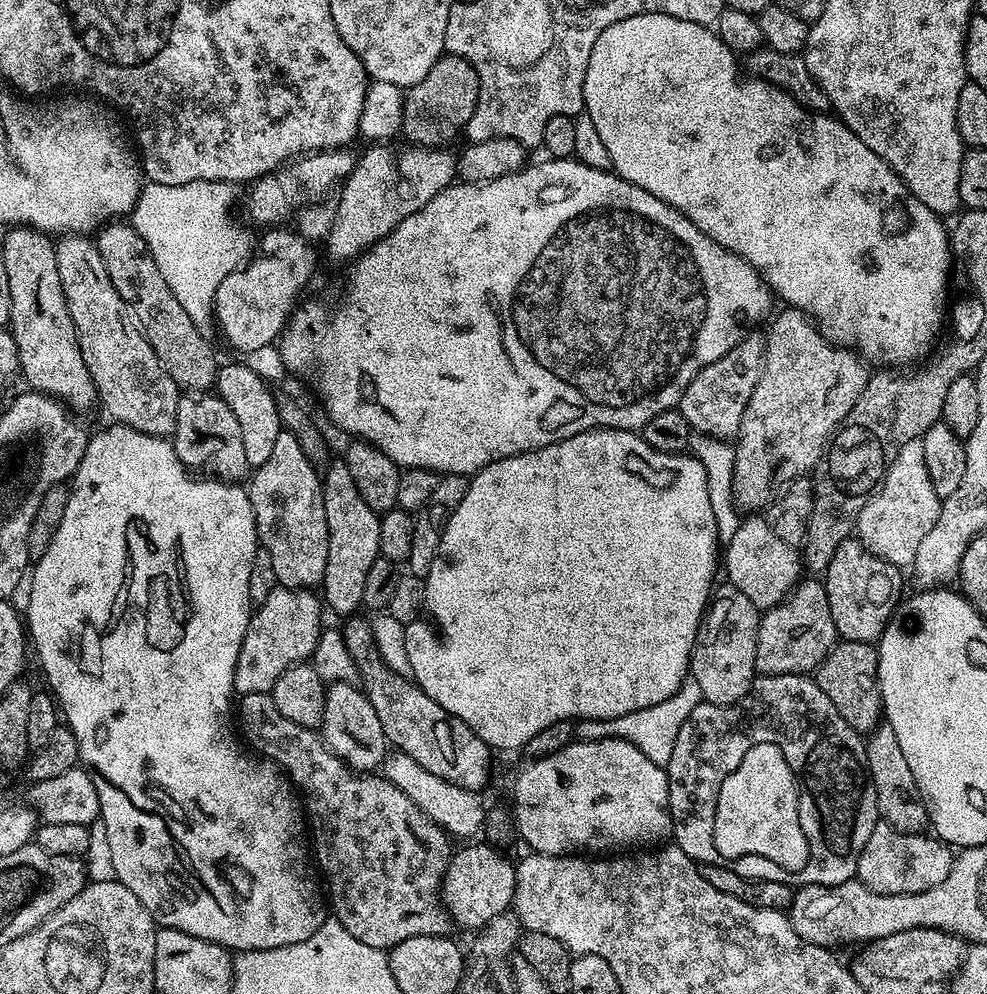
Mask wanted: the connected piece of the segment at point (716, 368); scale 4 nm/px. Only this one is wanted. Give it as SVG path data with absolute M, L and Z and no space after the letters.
M753 330L745 336L743 342L734 346L718 362L710 362L686 386L682 394L678 410L686 418L693 433L710 436L714 440L731 441L740 434L742 414L750 402L750 394L754 394L754 386L758 386L758 378L764 365L764 345L766 336L763 331Z

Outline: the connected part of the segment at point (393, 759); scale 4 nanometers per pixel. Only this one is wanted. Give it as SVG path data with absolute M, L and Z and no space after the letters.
M393 751L385 756L382 775L394 786L398 786L398 790L402 790L402 794L406 794L406 798L410 798L410 802L414 802L418 810L425 812L433 824L443 828L449 837L472 836L475 832L477 835L483 829L486 804L480 801L481 793L471 792L462 786L454 786L454 782L446 782L446 778L438 778L438 774L430 774L430 770L418 766L418 762L410 758L410 754Z

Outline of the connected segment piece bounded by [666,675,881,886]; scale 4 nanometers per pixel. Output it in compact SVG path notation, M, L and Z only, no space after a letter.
M762 676L752 681L752 688L738 704L709 704L694 706L690 718L682 722L678 742L674 742L674 754L670 754L667 766L668 809L672 815L671 835L676 836L675 847L680 848L697 865L712 864L718 860L712 848L712 814L714 798L720 780L732 774L740 760L740 754L756 740L774 740L778 748L784 748L790 764L796 770L806 770L806 820L810 822L810 864L806 872L796 878L782 878L793 886L805 884L841 884L856 875L862 846L874 834L874 826L881 823L878 810L878 794L874 790L872 775L868 769L868 749L865 741L834 710L834 702L822 694L815 679L802 676Z

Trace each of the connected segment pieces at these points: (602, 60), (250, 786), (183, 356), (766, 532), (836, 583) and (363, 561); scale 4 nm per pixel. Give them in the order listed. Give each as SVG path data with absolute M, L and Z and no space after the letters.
M638 14L634 18L614 22L602 30L598 42L594 42L594 50L590 50L590 62L586 66L584 111L590 114L590 122L594 122L598 135L602 137L602 146L610 150L616 175L654 194L654 198L662 198L662 202L690 218L690 222L694 222L702 234L714 238L718 246L750 262L769 289L779 299L781 296L785 300L785 305L806 313L818 325L820 333L833 344L855 349L865 361L880 364L876 366L908 364L912 356L927 357L937 347L936 335L940 332L940 323L943 320L945 323L946 309L949 307L948 275L952 272L952 264L954 268L954 257L945 221L930 210L930 206L918 202L915 196L909 194L908 187L902 178L898 178L896 171L878 158L878 154L874 154L874 150L870 150L870 146L866 146L858 134L851 132L843 120L827 111L813 112L805 108L790 93L783 92L766 80L743 80L736 60L737 53L731 52L711 27L686 22L682 18L670 18L670 14Z
M112 422L112 423L109 423L109 425L110 425L110 426L109 426L109 428L104 428L104 429L102 429L102 430L101 430L101 432L100 432L100 433L98 433L98 434L97 434L97 436L96 436L96 433L95 433L95 435L93 435L93 436L92 436L92 437L91 437L91 439L89 439L89 441L88 441L88 445L87 445L87 446L86 446L86 454L82 454L82 462L81 462L81 463L80 463L80 465L79 465L79 466L78 466L78 470L77 470L77 471L76 471L76 474L75 474L75 476L73 476L73 477L72 477L72 479L71 479L71 481L70 481L70 491L69 491L69 494L68 494L68 501L67 501L67 502L66 502L66 514L62 514L62 522L58 522L58 530L54 530L54 538L53 538L53 539L52 539L52 541L50 541L50 546L49 546L49 548L48 548L48 549L47 549L47 550L46 550L46 554L42 554L42 558L41 558L41 559L40 559L40 560L38 560L38 561L35 561L35 564L34 564L34 567L33 567L33 568L32 568L32 569L31 569L31 572L30 572L30 583L29 583L29 584L28 584L28 585L27 585L27 588L28 588L28 587L29 587L29 588L28 588L28 616L27 616L27 612L26 612L26 632L27 632L27 635L28 635L28 636L29 636L29 637L30 637L30 644L31 644L31 647L32 647L32 644L33 644L33 646L34 646L34 647L36 647L36 656L37 656L37 658L38 658L38 659L40 659L40 668L41 668L41 670L42 670L42 671L44 671L44 676L45 676L45 678L46 678L46 679L48 679L48 684L49 684L49 686L48 686L48 685L47 685L47 687L48 687L48 688L49 688L49 689L50 689L50 692L51 692L51 695L52 695L52 696L53 696L53 697L54 697L54 699L55 699L55 701L56 701L56 703L57 703L57 705L58 705L58 708L59 708L59 711L60 711L60 712L61 712L61 713L62 713L62 720L63 720L63 723L64 723L64 724L65 724L65 725L66 725L66 726L67 726L67 728L68 728L68 729L70 729L70 731L72 731L72 733L73 733L73 734L74 734L74 738L78 738L78 750L79 750L79 751L80 751L80 764L81 764L81 765L83 765L83 767L84 767L84 768L85 768L85 769L87 769L87 771L89 771L89 772L91 772L91 773L92 773L92 775L93 775L93 778L92 778L92 781L93 781L93 782L94 782L94 790L98 790L98 802L99 802L99 803L100 803L100 821L102 821L102 823L104 823L104 825L105 825L105 826L106 826L106 842L110 842L110 862L114 862L114 877L115 877L115 879L117 879L117 880L119 880L119 881L120 881L120 884L121 884L121 885L122 885L122 886L126 886L126 890L130 890L130 894L134 894L134 898L138 898L138 902L142 902L142 906L146 906L146 910L147 910L147 911L148 911L148 912L149 912L149 914L150 914L150 915L151 915L151 916L152 916L152 919L153 919L153 920L155 920L155 921L156 921L156 923L157 923L157 925L159 925L159 927L161 927L161 928L173 928L173 929L174 929L174 930L182 930L182 931L183 931L183 932L185 932L185 933L186 933L186 934L190 934L190 935L191 935L191 936L193 936L193 937L194 937L194 938L202 938L202 939L203 939L203 940L209 940L209 941L210 941L210 942L214 942L214 943L215 943L215 944L221 944L221 945L222 945L222 947L224 947L224 948L226 948L226 949L229 949L229 950L231 950L231 951L232 951L232 952L233 952L233 953L236 953L236 954L239 954L239 953L242 953L242 952L253 952L253 951L254 951L254 950L274 950L274 949L275 949L275 948L277 948L277 947L278 947L278 946L290 946L290 945L291 945L291 944L293 944L293 943L294 943L294 942L306 942L306 938L310 938L310 934L314 934L314 930L318 930L318 926L322 926L322 925L323 925L323 924L324 924L324 921L325 921L325 919L326 919L326 900L325 900L325 897L324 897L324 896L323 896L323 895L322 895L322 888L321 888L321 885L320 885L320 884L319 884L319 883L318 883L318 880L317 880L317 884L318 884L318 885L316 885L316 880L315 880L315 878L314 878L314 877L312 877L312 868L313 868L313 865L312 865L312 864L311 864L311 863L310 863L310 848L309 848L309 845L308 845L308 844L307 844L307 843L305 843L305 844L306 844L306 845L304 845L304 844L303 844L303 842L302 842L302 841L300 841L300 839L302 839L302 838L303 838L303 836L304 836L304 839L305 839L305 836L306 836L306 812L305 812L305 809L304 809L304 808L303 808L303 807L302 807L302 800L301 800L301 797L300 797L300 796L299 796L299 795L298 795L298 792L297 792L297 789L296 789L296 788L295 788L295 787L294 787L294 785L293 785L293 783L292 783L292 781L291 781L291 780L289 780L289 779L288 779L288 777L287 777L287 775L285 775L285 773L284 773L284 772L283 772L283 771L281 771L281 769L280 769L280 768L279 768L279 767L277 767L277 765L275 765L275 764L273 764L273 763L271 763L271 762L269 762L269 761L267 761L267 760L265 760L265 759L263 759L263 758L257 758L257 757L256 757L256 756L255 756L255 755L253 755L253 753L252 753L252 752L251 752L251 751L248 751L248 750L246 750L246 748L245 748L245 745L244 745L244 744L243 744L243 743L241 743L241 741L240 741L240 740L239 740L239 739L238 739L238 736L237 736L237 733L236 733L236 732L235 732L235 731L234 731L234 689L235 689L235 686L236 686L236 683L235 683L235 682L234 682L234 670L235 670L235 669L236 669L236 663L237 663L237 662L238 662L238 654L239 654L239 653L240 653L240 651L241 651L241 650L242 650L242 638L246 638L246 630L247 630L247 629L248 629L248 623L249 623L249 622L250 622L250 618L251 618L251 617L252 617L252 613L253 613L253 611L254 611L254 605L253 605L253 603L252 603L252 599L251 599L251 598L250 598L250 565L251 565L251 564L253 564L253 562L254 562L254 554L255 554L255 553L256 553L256 549L257 549L257 547L258 547L258 541L257 541L257 538L256 538L256 523L255 523L255 522L254 522L254 510L253 510L253 509L252 509L252 503L251 503L251 502L250 502L250 498L249 498L249 497L248 497L248 493L247 493L247 491L245 491L245 489L244 489L244 488L243 488L243 487L241 487L241 485L240 485L240 484L239 484L239 483L236 483L236 482L225 482L225 481L223 481L223 480L221 480L221 479L219 479L219 478L200 478L200 479L204 479L204 480L195 480L195 478L194 478L194 477L192 477L192 476L195 476L195 475L193 475L193 473L192 473L192 472L191 472L191 471L189 471L189 469L187 469L187 468L185 468L185 466L184 466L184 464L183 464L183 463L182 463L182 461L180 461L180 459L179 459L179 458L178 458L178 454L177 454L177 453L176 453L176 452L175 452L175 450L173 450L173 448L172 448L172 442L171 442L171 439L168 439L168 438L165 438L165 437L163 437L163 436L151 436L151 435L150 435L150 434L142 434L142 433L141 433L141 432L139 432L139 431L138 431L138 430L134 430L134 429L133 429L133 428L131 428L131 427L130 427L130 426L126 426L126 425L125 425L125 424L117 424L117 423L115 423L115 422Z
M109 222L95 233L94 243L102 254L102 262L106 262L106 274L110 274L114 290L118 290L127 302L166 374L170 374L181 390L209 391L216 382L216 352L208 341L209 337L190 322L190 314L182 310L182 302L174 298L174 290L166 286L166 278L162 278L162 270L158 270L158 262L154 262L138 230L128 222Z
M752 514L741 519L738 534L730 538L730 542L722 552L722 568L728 571L727 583L733 584L754 606L767 610L778 606L788 597L793 588L802 579L802 556L782 538L778 538L770 530L767 519L760 514Z
M855 538L846 539L838 546L834 558L830 558L830 566L822 574L822 583L826 598L830 598L830 618L834 618L840 640L871 645L879 641L902 600L900 591L904 588L904 580L900 576L903 576L901 569L870 554L870 550Z
M336 458L336 461L329 466L328 469L323 469L322 472L322 502L326 506L326 526L328 527L328 557L326 558L326 574L324 575L324 582L322 585L322 600L332 612L337 612L340 618L348 618L353 614L361 611L364 599L362 598L362 589L366 587L366 573L370 570L370 566L374 566L376 560L381 559L380 547L378 546L378 526L380 525L380 516L374 511L370 510L370 506L366 506L366 502L362 502L362 494L358 494L358 485L354 483L354 478L350 475L350 470L344 465L343 459Z

